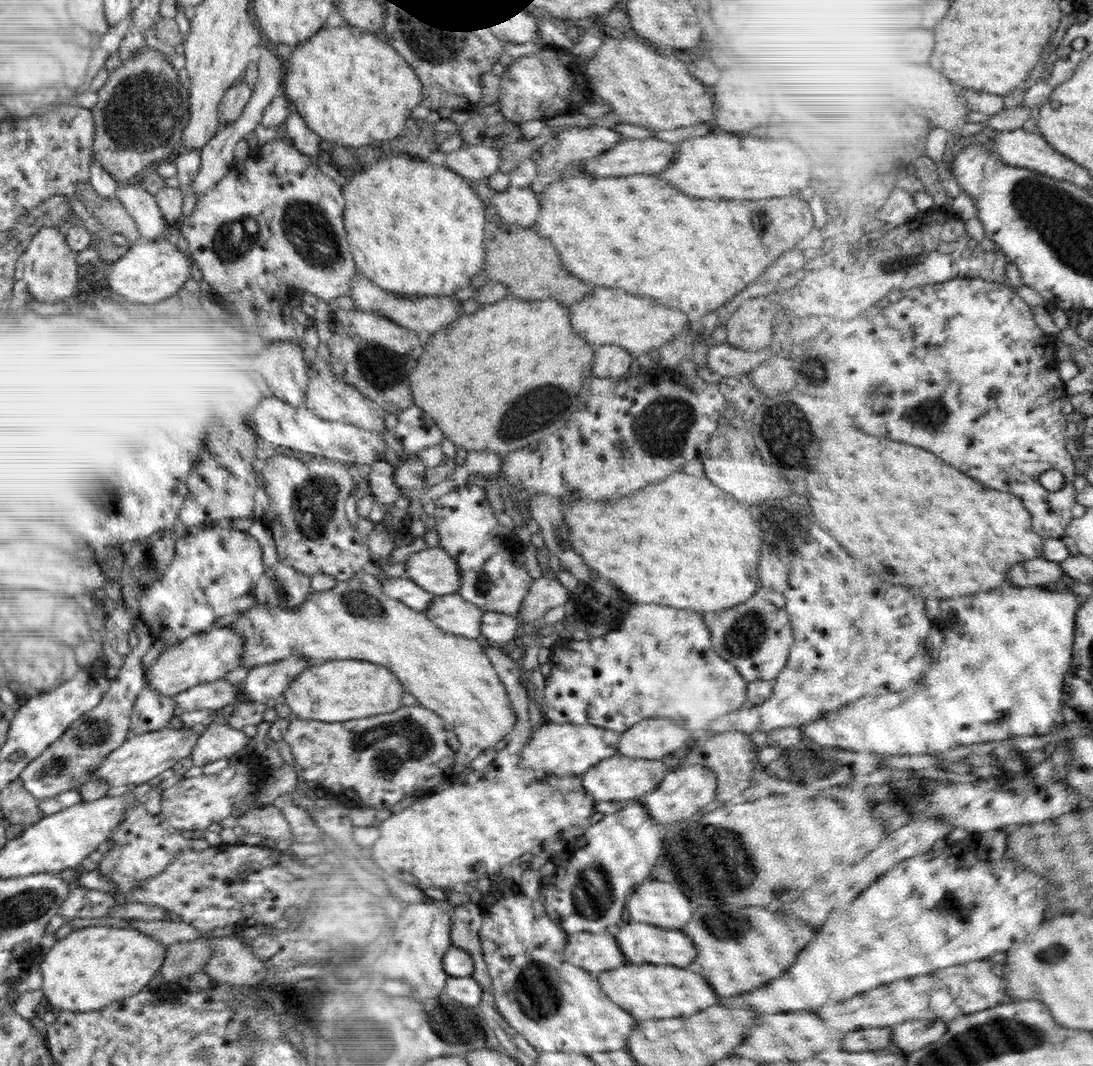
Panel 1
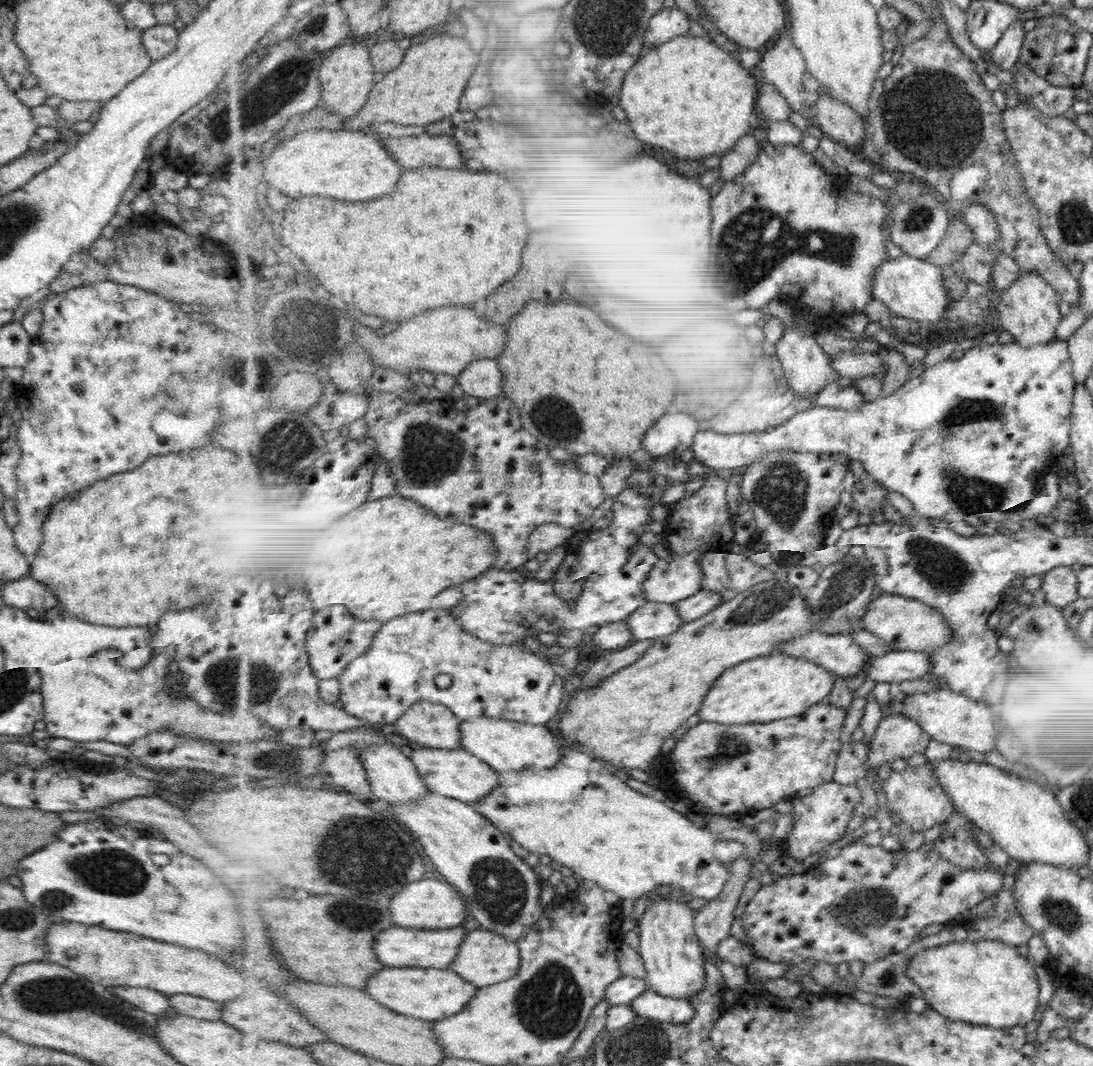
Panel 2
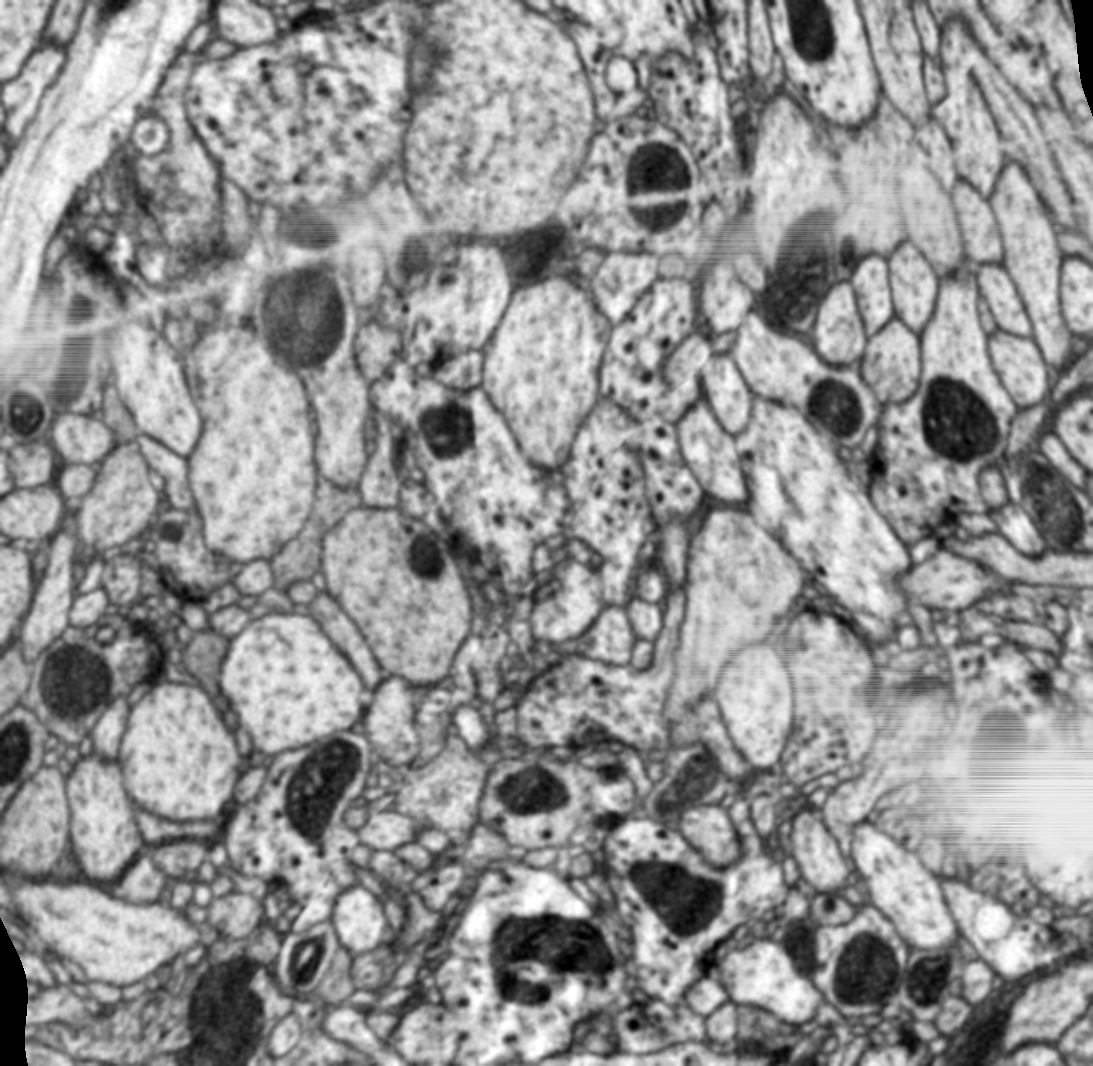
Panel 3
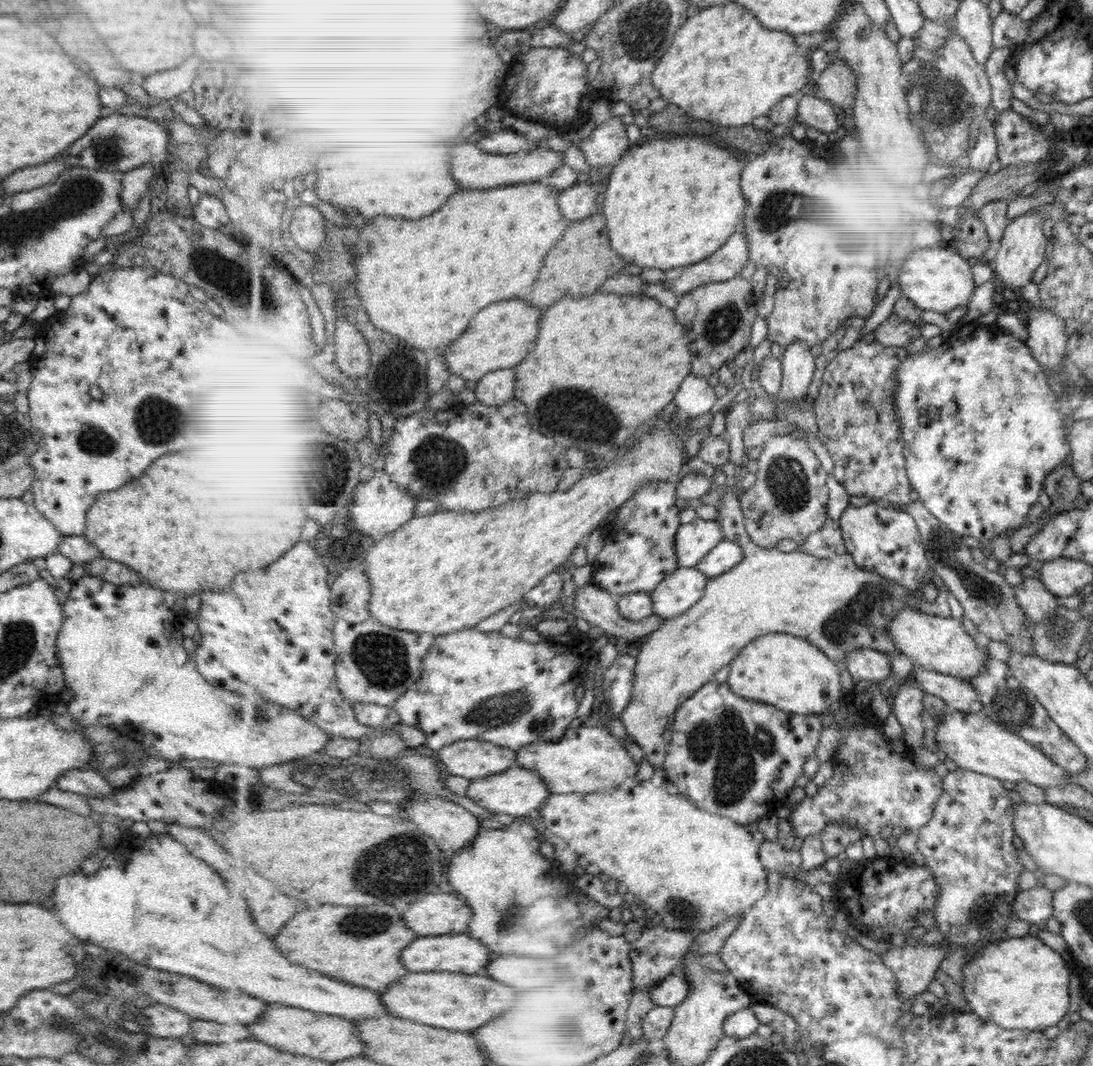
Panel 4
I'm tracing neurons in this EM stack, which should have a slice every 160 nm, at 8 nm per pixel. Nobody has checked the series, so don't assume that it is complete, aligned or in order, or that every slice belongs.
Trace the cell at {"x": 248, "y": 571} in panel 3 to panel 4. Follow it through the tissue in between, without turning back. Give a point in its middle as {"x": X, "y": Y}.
{"x": 578, "y": 203}

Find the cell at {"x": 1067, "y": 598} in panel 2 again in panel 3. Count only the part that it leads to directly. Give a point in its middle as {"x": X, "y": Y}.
{"x": 706, "y": 995}

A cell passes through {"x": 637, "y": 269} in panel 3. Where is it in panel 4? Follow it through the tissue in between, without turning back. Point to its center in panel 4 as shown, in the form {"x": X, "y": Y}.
{"x": 378, "y": 664}

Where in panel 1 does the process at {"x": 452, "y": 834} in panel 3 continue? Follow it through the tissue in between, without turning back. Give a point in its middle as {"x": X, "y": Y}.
{"x": 328, "y": 398}

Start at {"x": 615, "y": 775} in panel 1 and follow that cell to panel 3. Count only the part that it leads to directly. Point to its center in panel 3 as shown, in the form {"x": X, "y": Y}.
{"x": 729, "y": 398}

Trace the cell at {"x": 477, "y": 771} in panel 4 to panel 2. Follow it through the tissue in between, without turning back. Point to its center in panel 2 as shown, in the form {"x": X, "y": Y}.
{"x": 430, "y": 724}

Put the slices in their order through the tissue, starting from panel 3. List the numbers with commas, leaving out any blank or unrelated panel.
3, 2, 1, 4

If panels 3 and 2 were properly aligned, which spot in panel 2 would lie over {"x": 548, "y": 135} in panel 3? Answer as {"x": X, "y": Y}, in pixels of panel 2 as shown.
{"x": 158, "y": 583}

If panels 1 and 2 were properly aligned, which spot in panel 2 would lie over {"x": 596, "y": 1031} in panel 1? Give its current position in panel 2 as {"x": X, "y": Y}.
{"x": 504, "y": 1042}

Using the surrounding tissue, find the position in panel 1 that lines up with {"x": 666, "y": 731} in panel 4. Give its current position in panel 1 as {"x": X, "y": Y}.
{"x": 456, "y": 732}

